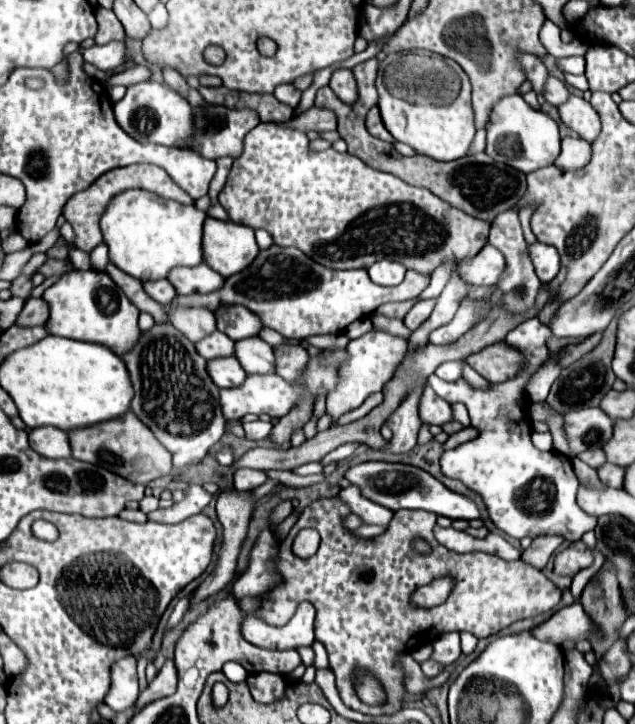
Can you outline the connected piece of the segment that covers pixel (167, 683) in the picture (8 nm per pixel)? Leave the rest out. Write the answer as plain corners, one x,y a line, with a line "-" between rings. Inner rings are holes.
170,660
170,666
164,666
158,676
152,680
152,684
146,688
146,692
140,694
140,698
136,700
136,708
142,708
158,698
170,696
176,692
176,668
174,662

